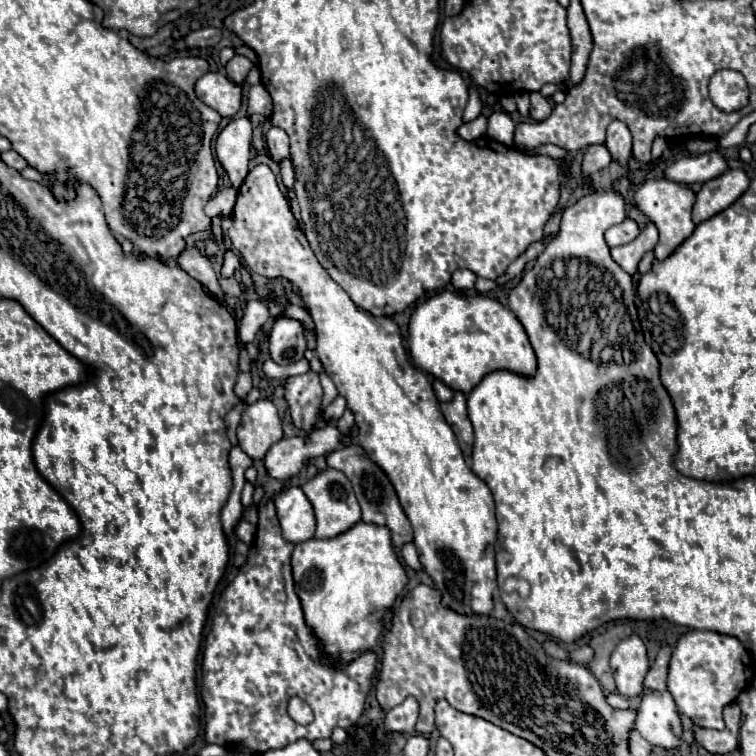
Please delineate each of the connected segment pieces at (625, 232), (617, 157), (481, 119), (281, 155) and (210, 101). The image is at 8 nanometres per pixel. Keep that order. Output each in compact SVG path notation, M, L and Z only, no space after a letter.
M626 218L624 222L620 222L620 224L616 224L616 226L612 226L612 228L606 230L606 244L610 248L628 244L628 242L632 242L638 236L638 232L640 232L638 224L634 220Z
M614 120L606 132L606 148L612 154L612 160L622 168L628 168L628 160L632 156L632 136L624 122Z
M482 114L476 120L460 126L460 136L464 136L464 140L476 140L482 134L486 134L486 116L482 116Z
M270 128L268 134L266 134L266 146L272 154L272 160L274 162L282 162L286 158L290 158L290 144L288 144L288 136L282 128Z
M208 72L196 82L196 96L226 118L232 118L242 102L240 86L218 72Z

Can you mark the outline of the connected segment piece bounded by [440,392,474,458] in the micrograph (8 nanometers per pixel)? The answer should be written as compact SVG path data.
M454 392L454 398L450 402L440 402L440 410L446 416L446 422L454 430L464 458L470 458L472 444L474 444L474 428L472 428L472 422L468 420L466 396L462 392Z

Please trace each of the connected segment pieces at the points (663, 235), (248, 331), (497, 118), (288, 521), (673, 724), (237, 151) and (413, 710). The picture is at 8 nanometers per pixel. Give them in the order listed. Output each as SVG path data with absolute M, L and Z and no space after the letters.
M648 180L642 186L638 186L636 190L636 206L648 216L648 220L652 220L660 232L660 240L654 248L654 256L656 258L664 258L670 256L678 244L682 244L692 232L694 232L694 222L692 222L692 206L696 202L696 194L678 182L672 180Z
M250 300L246 310L244 310L244 318L238 326L238 336L242 340L242 344L248 344L254 340L258 328L270 318L268 312L268 304L266 302L258 302L258 300Z
M494 110L490 116L488 116L488 136L506 144L506 146L512 146L512 136L514 136L514 122L510 118L510 114L506 114L504 110Z
M290 486L286 492L274 496L276 514L282 526L282 536L294 544L306 542L314 536L316 518L314 508L302 488Z
M646 692L638 708L638 718L634 726L652 746L662 746L666 750L680 748L682 722L670 692Z
M234 118L216 140L216 156L226 170L232 188L240 188L248 176L248 160L250 160L250 138L252 126L248 118Z
M408 696L402 704L386 712L386 728L394 732L414 734L414 726L418 722L418 702L414 696Z

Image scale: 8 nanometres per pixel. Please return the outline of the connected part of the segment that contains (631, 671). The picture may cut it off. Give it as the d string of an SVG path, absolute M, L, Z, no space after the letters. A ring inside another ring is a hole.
M632 634L630 638L622 640L612 652L610 666L616 674L616 686L620 694L632 698L644 692L644 676L650 664L646 656L646 646L640 636Z

